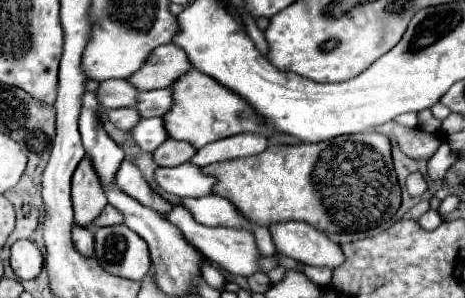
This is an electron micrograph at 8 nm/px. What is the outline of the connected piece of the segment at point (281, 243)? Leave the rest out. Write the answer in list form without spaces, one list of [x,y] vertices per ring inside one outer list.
[[[281,222],[269,226],[269,230],[279,254],[287,254],[309,266],[327,266],[331,270],[345,262],[341,246],[331,242],[325,232],[319,232],[305,222]]]

